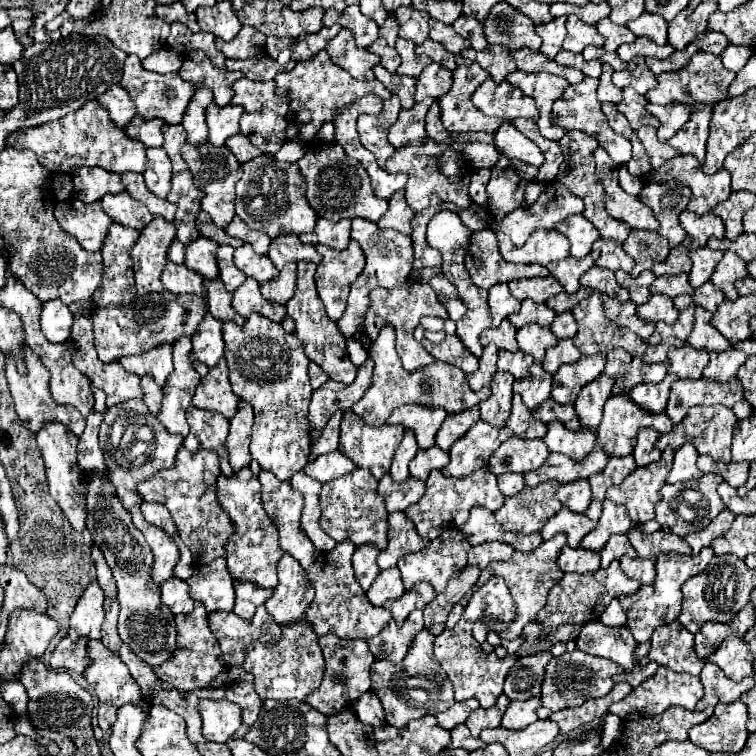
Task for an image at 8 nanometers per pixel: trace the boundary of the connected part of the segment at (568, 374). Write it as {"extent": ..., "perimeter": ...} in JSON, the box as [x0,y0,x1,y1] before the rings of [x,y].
{"extent":[552,356,606,404],"perimeter":[[[582,356],[574,364],[564,364],[552,376],[552,398],[560,404],[574,404],[580,390],[596,380],[604,370],[606,356]]]}

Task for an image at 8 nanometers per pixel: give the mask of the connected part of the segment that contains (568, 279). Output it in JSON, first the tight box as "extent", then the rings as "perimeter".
{"extent":[548,250,600,294],"perimeter":[[[592,250],[588,256],[584,258],[574,258],[574,256],[566,256],[564,260],[558,262],[550,262],[548,270],[552,272],[552,276],[564,286],[564,290],[568,294],[574,294],[580,288],[580,276],[592,268],[599,258],[600,252]]]}

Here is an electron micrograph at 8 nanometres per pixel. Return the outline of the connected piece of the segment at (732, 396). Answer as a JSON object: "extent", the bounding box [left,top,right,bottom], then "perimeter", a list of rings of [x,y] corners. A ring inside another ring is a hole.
{"extent":[666,378,744,424],"perimeter":[[[710,378],[700,380],[676,380],[670,388],[670,400],[666,414],[674,424],[678,424],[690,406],[696,404],[724,404],[732,408],[738,400],[744,398],[742,384],[738,378],[728,382],[718,382]]]}

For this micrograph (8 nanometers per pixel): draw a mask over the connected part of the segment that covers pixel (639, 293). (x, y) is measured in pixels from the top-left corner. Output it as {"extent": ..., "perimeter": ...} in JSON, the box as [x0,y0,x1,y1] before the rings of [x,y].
{"extent":[616,270,654,304],"perimeter":[[[618,270],[616,272],[616,280],[618,280],[618,284],[620,286],[624,286],[624,288],[628,288],[628,292],[630,292],[630,300],[632,302],[636,302],[636,304],[644,304],[648,298],[650,298],[650,284],[654,282],[654,274],[648,270],[648,272],[642,272],[638,278],[632,278],[630,274],[626,274],[626,272],[622,272],[622,270]]]}

